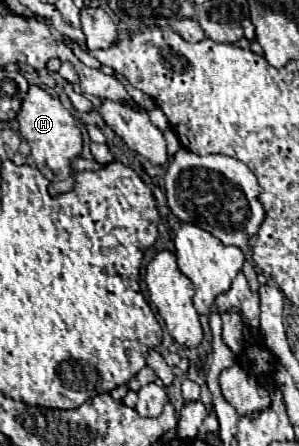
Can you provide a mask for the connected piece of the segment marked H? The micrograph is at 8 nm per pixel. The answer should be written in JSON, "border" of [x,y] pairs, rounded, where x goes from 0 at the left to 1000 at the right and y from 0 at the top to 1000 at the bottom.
{"border":[[[104,191],[90,204],[90,217],[77,222],[77,235],[57,253],[64,271],[64,294],[84,307],[84,316],[104,325],[104,352],[124,370],[124,379],[171,406],[171,437],[211,433],[251,419],[251,401],[237,397],[237,357],[271,343],[278,312],[271,294],[258,289],[251,262],[211,240],[197,217],[171,217],[151,200]]]}

